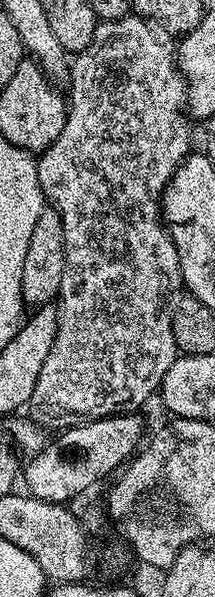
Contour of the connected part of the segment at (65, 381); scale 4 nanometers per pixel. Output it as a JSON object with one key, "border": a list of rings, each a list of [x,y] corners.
{"border":[[[139,16],[119,18],[113,22],[101,21],[97,25],[90,44],[75,55],[70,66],[70,83],[72,88],[66,92],[68,115],[62,128],[62,136],[50,144],[36,158],[38,168],[38,184],[42,188],[45,199],[55,208],[62,220],[64,247],[66,248],[66,264],[62,272],[62,284],[58,295],[57,335],[54,344],[47,353],[46,364],[38,375],[33,395],[26,405],[27,413],[33,422],[43,426],[48,432],[63,432],[69,426],[81,426],[84,422],[93,422],[109,418],[115,414],[130,414],[139,411],[140,405],[148,397],[155,395],[160,389],[160,382],[170,372],[170,364],[178,357],[172,327],[172,310],[174,299],[181,293],[180,261],[178,248],[168,234],[168,228],[162,221],[162,195],[170,184],[174,172],[188,157],[192,146],[192,130],[188,127],[189,115],[186,113],[188,87],[186,79],[176,64],[177,39],[162,26]]]}

